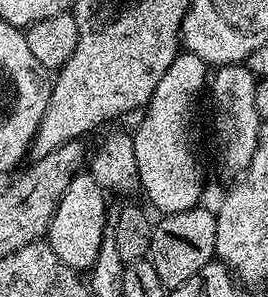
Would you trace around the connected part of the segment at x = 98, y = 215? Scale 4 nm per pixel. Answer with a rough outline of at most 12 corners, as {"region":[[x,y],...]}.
{"region":[[75,175],[45,239],[90,272],[109,221],[103,187]]}

